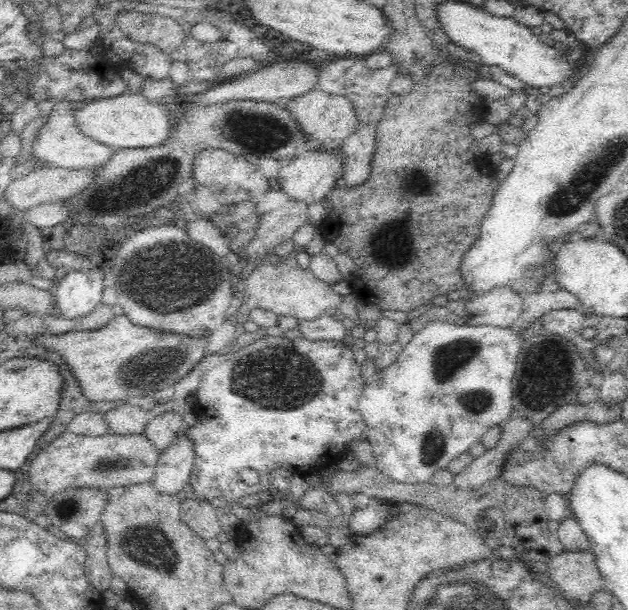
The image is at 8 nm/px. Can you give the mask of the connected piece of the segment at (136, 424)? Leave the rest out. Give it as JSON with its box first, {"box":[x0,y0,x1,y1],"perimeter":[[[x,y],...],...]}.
{"box":[103,402,150,435],"perimeter":[[[127,402],[103,415],[108,432],[115,435],[141,435],[144,424],[150,418],[148,411],[139,408],[135,403]]]}

